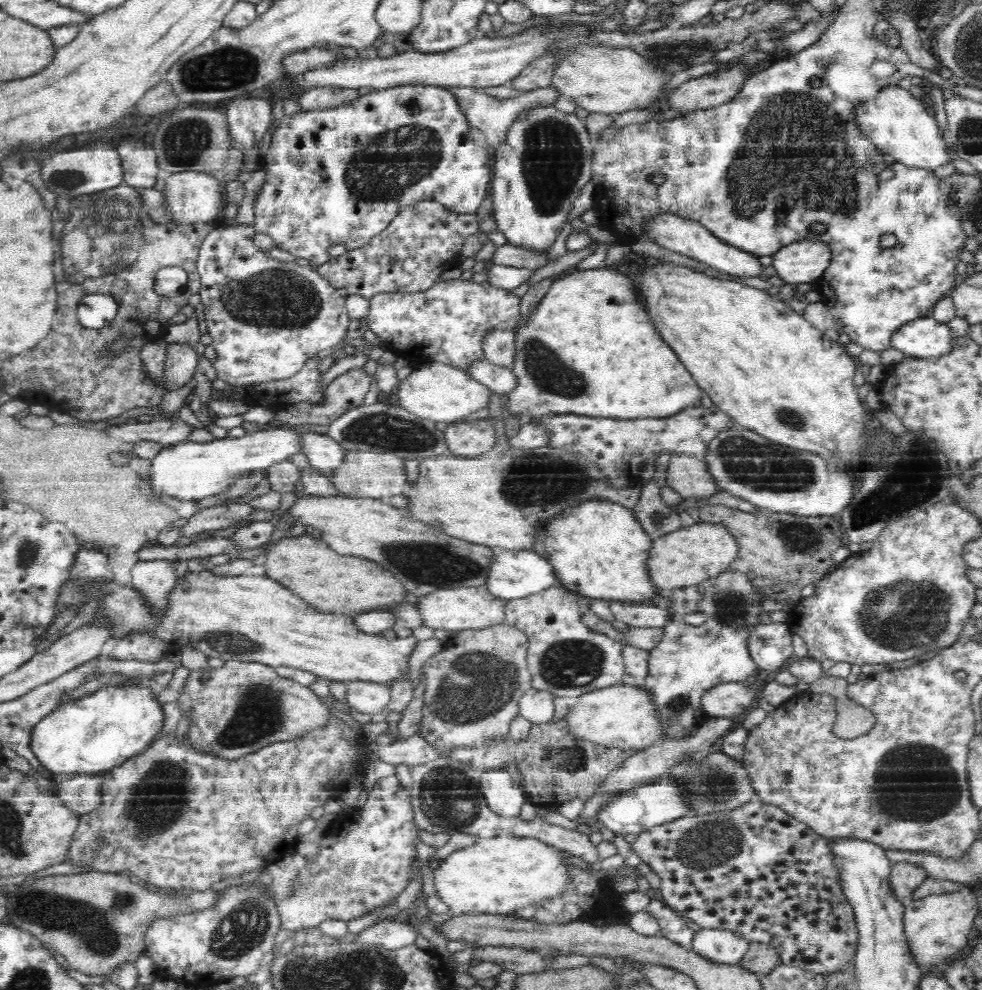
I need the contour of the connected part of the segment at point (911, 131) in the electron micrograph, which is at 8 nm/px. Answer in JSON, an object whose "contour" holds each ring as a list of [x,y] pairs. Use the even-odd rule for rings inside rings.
{"contour":[[[890,86],[881,91],[874,98],[874,102],[858,110],[858,125],[877,145],[882,155],[896,163],[933,172],[940,166],[950,166],[954,159],[959,159],[950,152],[949,142],[944,140],[944,132],[938,120],[910,94],[908,89]]]}

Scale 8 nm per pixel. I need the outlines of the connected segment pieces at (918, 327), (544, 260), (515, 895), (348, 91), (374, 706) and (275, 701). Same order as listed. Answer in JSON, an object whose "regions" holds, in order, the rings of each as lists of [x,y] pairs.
{"regions":[[[[929,315],[908,322],[908,324],[902,326],[902,328],[892,336],[892,346],[910,357],[920,359],[938,358],[952,352],[956,337],[956,334],[952,332],[952,328],[948,326],[947,322],[940,322],[938,319]]],[[[507,242],[495,252],[488,265],[492,263],[531,269],[548,266],[552,262],[550,247],[522,246]]],[[[496,835],[490,838],[479,838],[474,844],[460,848],[434,871],[436,892],[447,905],[450,905],[452,917],[462,914],[515,914],[526,906],[538,902],[560,898],[576,889],[578,879],[572,873],[570,854],[567,850],[542,842],[539,838],[514,835]]],[[[330,85],[306,90],[299,102],[301,110],[327,109],[350,104],[361,96],[359,88]]],[[[353,681],[346,684],[345,704],[359,712],[380,717],[390,702],[390,688],[375,683]]],[[[228,661],[222,668],[210,672],[191,672],[178,702],[182,712],[188,712],[192,718],[188,735],[194,746],[212,751],[212,754],[220,755],[221,758],[240,758],[240,755],[251,753],[268,743],[304,734],[323,725],[329,714],[328,708],[310,688],[278,676],[274,668],[258,662]]]]}

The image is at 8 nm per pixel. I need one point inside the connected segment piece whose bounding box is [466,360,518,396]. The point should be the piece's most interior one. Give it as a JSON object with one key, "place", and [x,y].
{"place":[501,380]}

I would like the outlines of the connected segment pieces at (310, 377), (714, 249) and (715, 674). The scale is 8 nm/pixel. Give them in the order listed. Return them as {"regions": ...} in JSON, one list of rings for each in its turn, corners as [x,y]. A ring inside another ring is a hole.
{"regions":[[[[320,354],[312,355],[294,374],[286,378],[268,379],[267,381],[248,383],[244,385],[244,395],[241,402],[245,406],[264,404],[266,409],[273,412],[281,410],[286,406],[308,402],[312,404],[322,404],[326,398],[326,390],[329,384],[324,384],[324,370],[322,370],[322,358]]],[[[666,215],[651,223],[649,228],[654,242],[668,250],[693,258],[698,262],[704,262],[712,270],[716,270],[718,274],[736,276],[736,278],[756,278],[756,276],[760,276],[766,270],[766,266],[760,262],[757,255],[722,242],[720,239],[712,236],[706,229],[696,225],[696,223],[682,221],[682,219]]],[[[730,568],[689,585],[672,587],[666,594],[668,620],[663,626],[660,642],[649,651],[650,675],[641,682],[653,692],[658,705],[657,710],[668,723],[668,730],[664,737],[673,737],[696,728],[694,712],[702,708],[701,699],[708,690],[723,682],[746,681],[746,678],[753,678],[759,674],[761,668],[751,656],[750,642],[756,628],[763,624],[762,612],[767,611],[762,610],[762,602],[766,602],[767,596],[746,571]],[[691,612],[702,612],[708,620],[700,626],[688,625],[684,622],[684,618]]]]}

